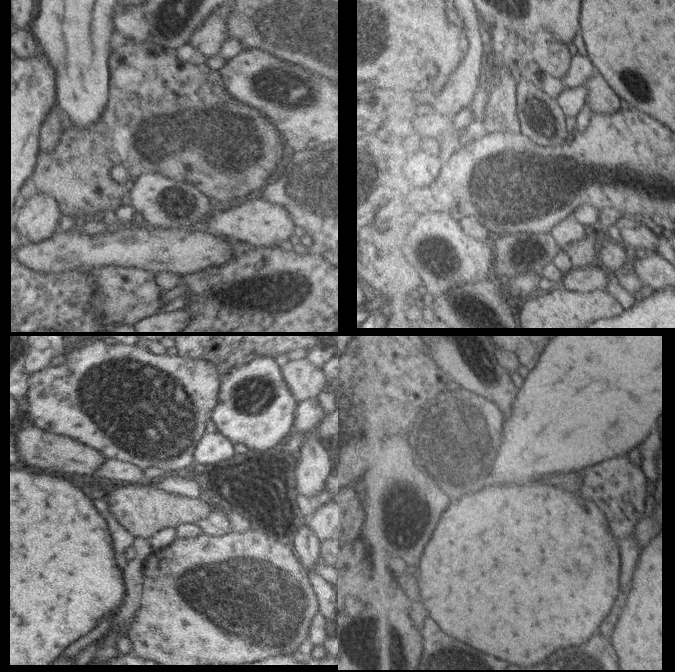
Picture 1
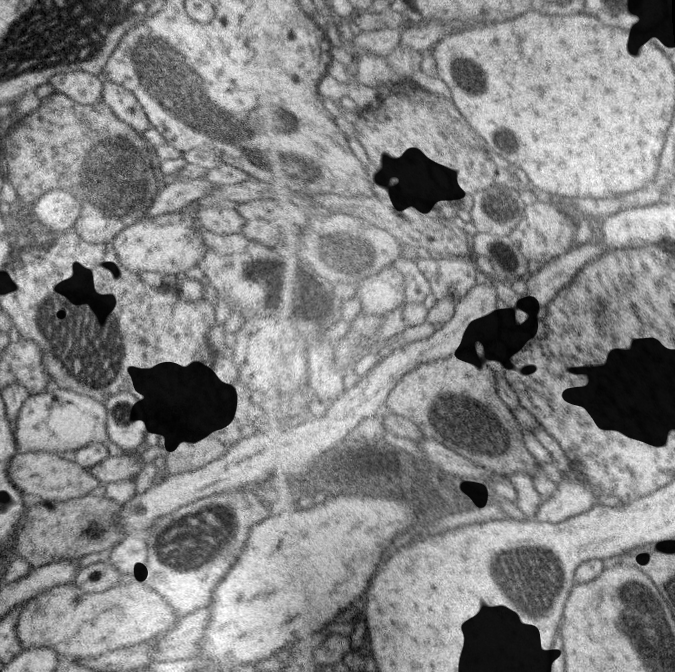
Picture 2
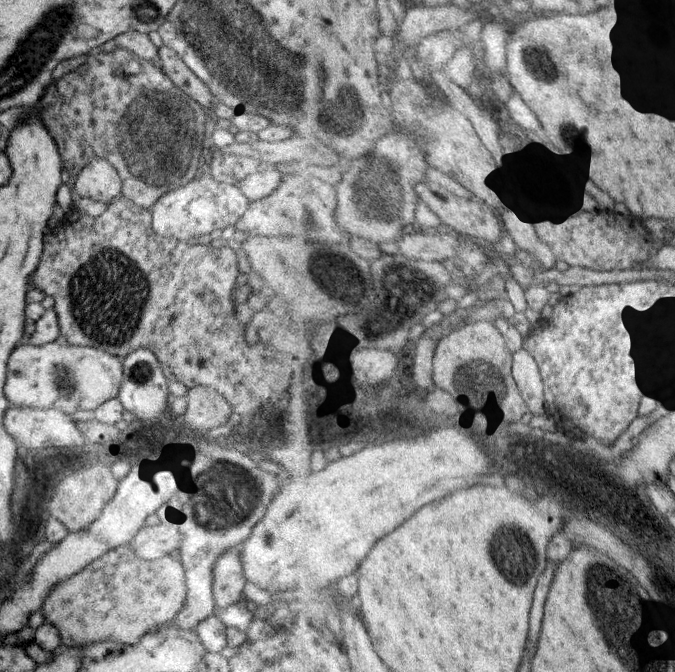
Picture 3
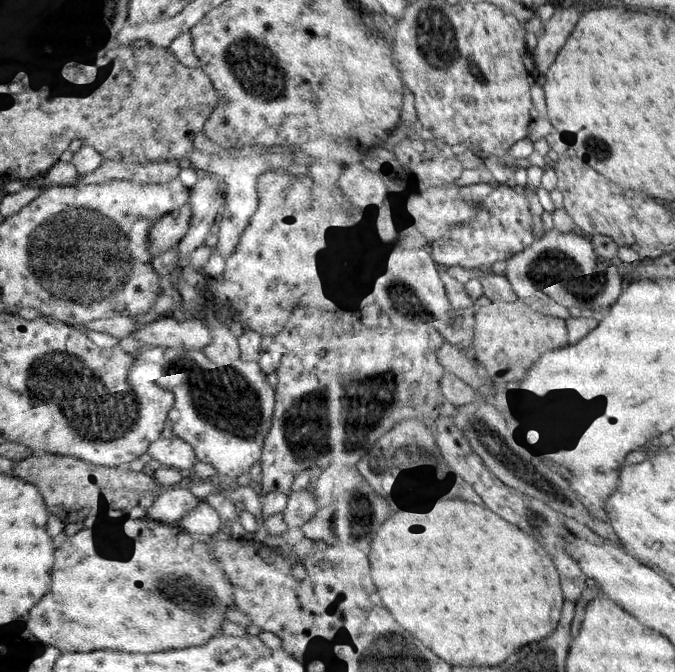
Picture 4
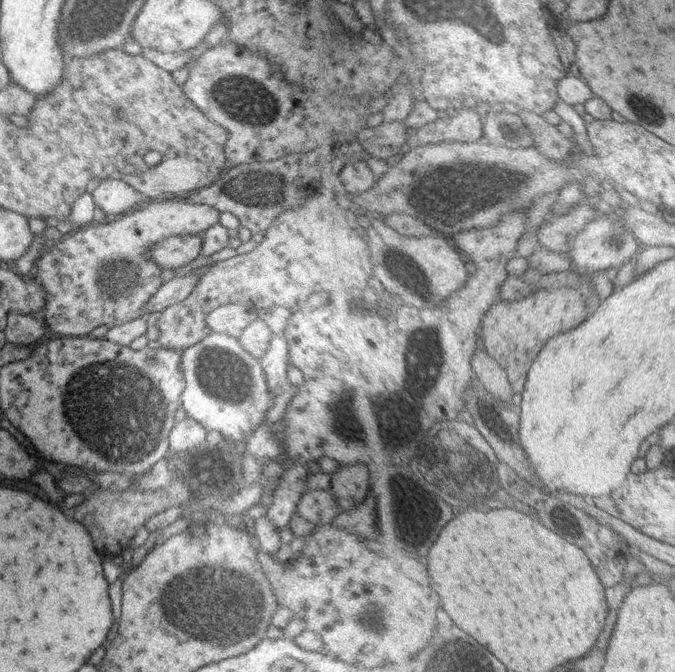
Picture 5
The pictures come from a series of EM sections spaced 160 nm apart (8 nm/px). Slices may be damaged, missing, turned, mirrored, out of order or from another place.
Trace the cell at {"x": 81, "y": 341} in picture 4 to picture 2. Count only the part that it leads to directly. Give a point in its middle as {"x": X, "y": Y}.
{"x": 62, "y": 421}

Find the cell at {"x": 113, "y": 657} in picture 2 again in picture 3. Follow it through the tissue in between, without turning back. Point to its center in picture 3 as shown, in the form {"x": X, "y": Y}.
{"x": 224, "y": 495}

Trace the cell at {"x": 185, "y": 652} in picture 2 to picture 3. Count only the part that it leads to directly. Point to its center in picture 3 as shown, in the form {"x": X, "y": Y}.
{"x": 227, "y": 586}

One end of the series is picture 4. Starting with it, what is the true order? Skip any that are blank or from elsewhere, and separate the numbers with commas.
4, 5, 1, 3, 2

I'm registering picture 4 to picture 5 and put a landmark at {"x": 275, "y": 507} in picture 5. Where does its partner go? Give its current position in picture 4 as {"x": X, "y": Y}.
{"x": 259, "y": 521}

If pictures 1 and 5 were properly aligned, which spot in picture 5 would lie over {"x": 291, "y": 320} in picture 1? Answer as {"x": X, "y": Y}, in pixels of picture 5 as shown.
{"x": 239, "y": 302}

